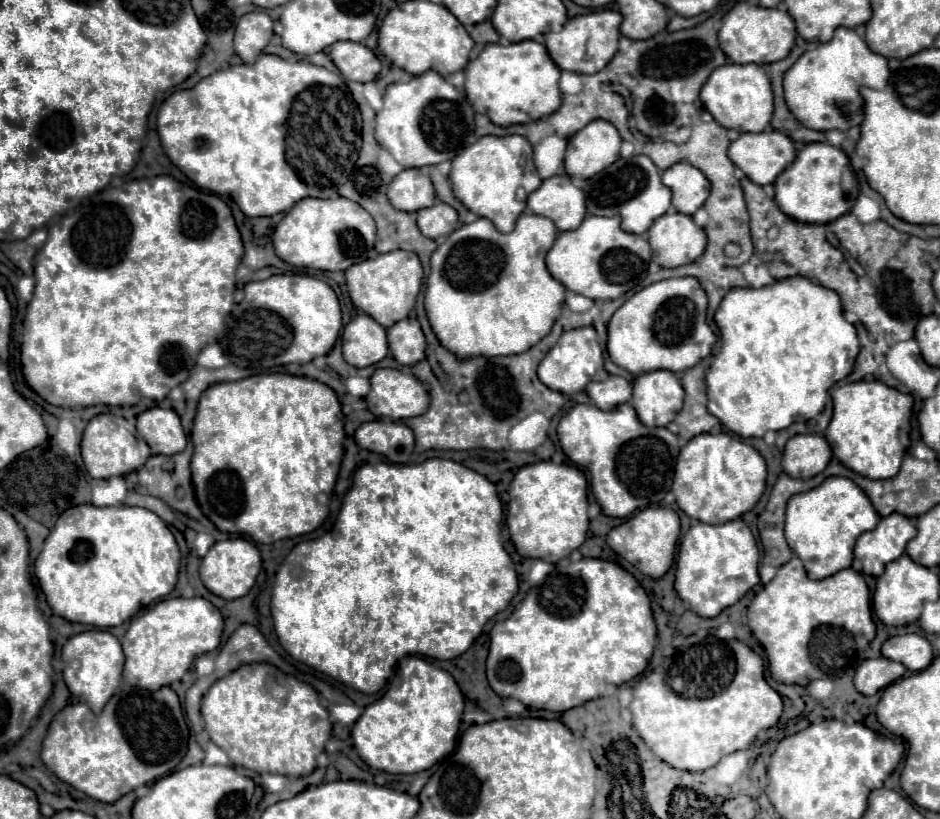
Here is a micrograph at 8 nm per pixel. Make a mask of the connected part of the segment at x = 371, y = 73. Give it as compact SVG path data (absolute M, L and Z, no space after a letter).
M335 42L329 46L329 56L347 80L371 82L381 70L377 56L359 42Z

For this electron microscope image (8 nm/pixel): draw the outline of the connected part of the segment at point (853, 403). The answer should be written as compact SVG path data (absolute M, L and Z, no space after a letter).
M859 380L837 388L833 392L833 404L835 410L825 438L841 464L873 480L893 478L899 472L909 446L913 408L911 394L903 394L879 380Z

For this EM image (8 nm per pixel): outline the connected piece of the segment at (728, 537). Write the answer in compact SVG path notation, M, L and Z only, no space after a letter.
M741 518L717 526L695 522L681 538L675 564L675 590L679 598L685 608L703 618L715 618L721 610L733 606L747 590L759 584L759 548L749 526Z

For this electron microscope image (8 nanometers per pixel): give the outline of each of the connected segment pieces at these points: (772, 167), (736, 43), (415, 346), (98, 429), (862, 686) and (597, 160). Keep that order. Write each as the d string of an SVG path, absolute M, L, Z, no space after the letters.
M771 130L759 134L741 134L729 146L731 162L745 172L745 176L759 184L773 184L777 174L793 162L795 144L785 134Z
M747 2L735 4L725 16L719 30L719 46L735 64L771 64L783 60L795 44L795 22L779 8L761 8Z
M407 318L387 330L389 350L403 366L413 366L425 358L425 336L417 318Z
M111 413L99 414L87 424L83 432L81 456L87 472L93 478L111 478L135 472L145 464L150 455L148 444L136 436L135 422L123 417Z
M881 656L881 658L865 660L857 668L853 682L855 682L857 692L861 692L865 696L873 696L879 690L883 690L885 686L893 684L903 674L905 674L905 666L901 666L901 662L893 662L893 660Z
M593 120L569 138L565 172L571 178L593 178L619 158L621 136L607 120Z

